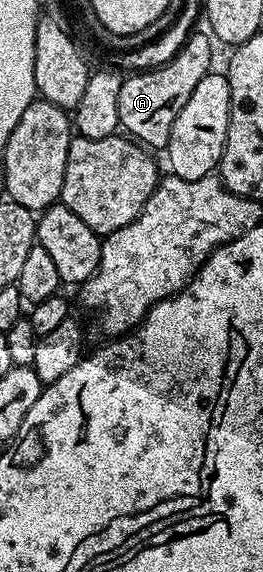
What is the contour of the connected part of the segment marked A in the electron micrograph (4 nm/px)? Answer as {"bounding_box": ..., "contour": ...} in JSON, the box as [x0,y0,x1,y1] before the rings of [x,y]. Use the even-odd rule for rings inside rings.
{"bounding_box":[119,32,215,149],"contour":[[[203,32],[196,33],[167,64],[150,68],[147,72],[138,72],[135,76],[127,75],[123,79],[119,96],[121,131],[147,149],[165,149],[172,134],[172,122],[176,122],[176,114],[184,110],[184,102],[188,102],[192,90],[196,90],[200,78],[204,78],[212,70],[210,59],[214,56],[215,45],[211,37]]]}

